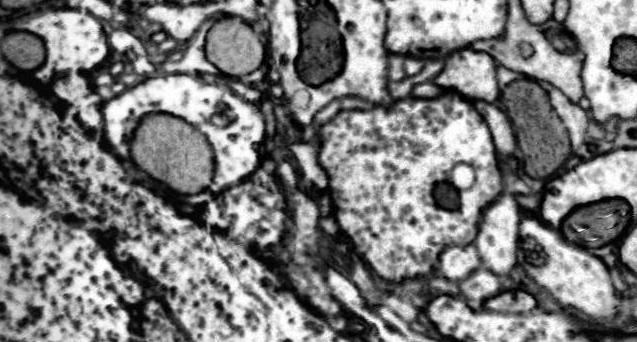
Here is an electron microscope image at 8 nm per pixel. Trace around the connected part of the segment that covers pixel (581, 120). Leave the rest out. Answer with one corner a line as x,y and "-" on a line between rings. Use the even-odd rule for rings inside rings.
542,83
542,87
548,91
554,111
564,121
564,125
570,133
572,149
576,151
578,147
584,145
584,139
586,139
586,129
588,129
588,121
590,121
588,113
584,109
580,109
576,103
572,103
560,89
552,87
550,83

